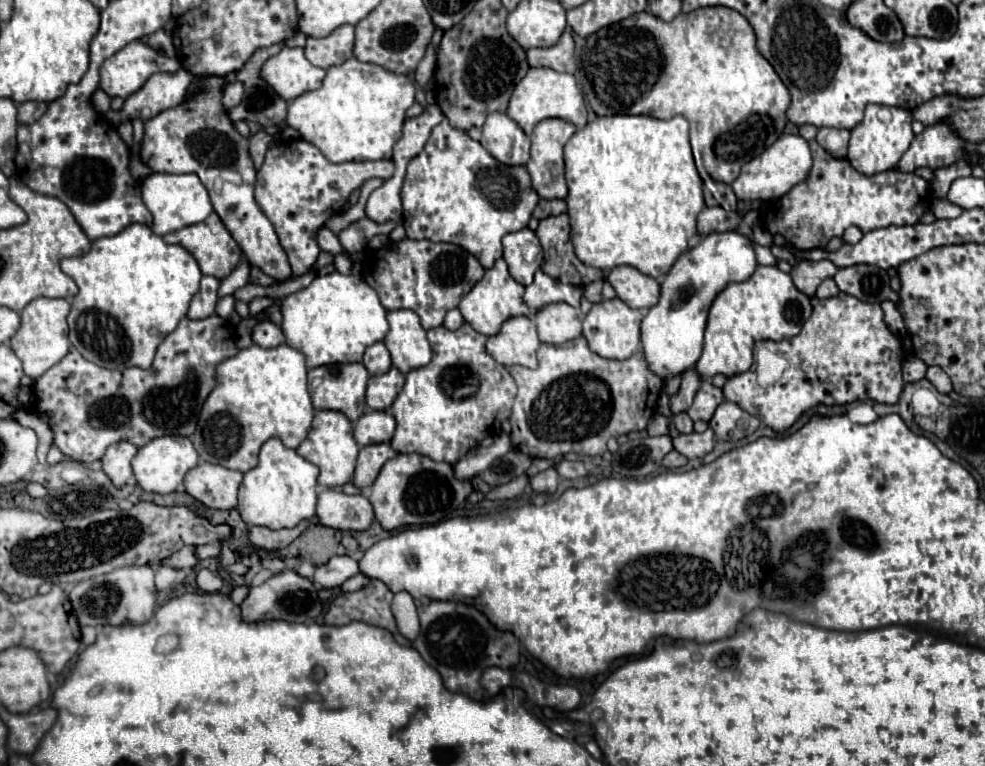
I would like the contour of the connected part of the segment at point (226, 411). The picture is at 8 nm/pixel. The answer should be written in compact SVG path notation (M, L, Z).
M253 344L217 366L217 386L203 404L191 440L203 460L247 472L257 464L261 444L273 436L281 438L287 448L297 448L305 440L313 416L305 356L287 344L277 348Z

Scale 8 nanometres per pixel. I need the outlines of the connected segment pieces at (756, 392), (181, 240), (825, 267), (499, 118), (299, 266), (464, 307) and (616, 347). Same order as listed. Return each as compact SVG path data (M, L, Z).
M845 292L829 300L817 300L817 296L813 296L811 304L813 312L801 332L789 340L777 342L777 350L787 356L789 362L781 380L763 388L757 384L755 370L751 368L727 378L723 386L725 400L739 404L757 418L761 416L761 422L779 434L817 404L843 406L857 400L897 404L905 388L901 376L903 348L899 338L883 322L879 304L861 302Z
M213 212L205 222L199 222L199 224L191 224L191 226L185 226L177 232L169 232L163 236L165 242L169 244L181 244L185 250L189 250L193 254L193 258L197 260L199 268L203 274L207 276L213 276L217 280L223 280L227 278L241 262L243 258L243 252L241 248L237 246L237 242L231 238L231 234L225 230L221 218Z
M799 260L791 270L791 278L793 278L793 284L801 292L805 292L805 296L813 296L817 286L825 278L831 278L835 272L837 272L837 266L831 260L819 260L819 262Z
M493 112L487 116L481 144L501 164L525 166L529 162L529 136L507 114Z
M305 140L277 142L267 150L265 162L257 172L255 200L273 224L279 242L291 264L291 278L307 274L317 256L317 232L327 218L341 212L349 194L365 184L369 178L391 178L395 166L391 160L365 160L365 162L329 162L313 144Z
M503 258L495 262L491 270L485 272L485 276L471 288L471 292L461 300L459 312L463 314L465 322L471 324L477 332L485 336L495 336L501 330L501 324L513 316L531 316L527 304L523 302L525 286L521 286L517 280L511 278L507 264Z
M613 298L613 300L601 300L593 304L589 314L583 320L583 336L589 342L589 348L597 352L603 358L613 358L613 360L625 360L633 356L641 348L641 338L639 338L639 328L641 328L643 312L629 308L623 300Z

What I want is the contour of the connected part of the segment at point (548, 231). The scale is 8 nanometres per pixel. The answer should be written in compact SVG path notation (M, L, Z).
M567 214L541 220L535 234L545 250L545 262L541 266L545 274L575 286L587 286L603 278L603 272L599 268L587 266L575 256Z

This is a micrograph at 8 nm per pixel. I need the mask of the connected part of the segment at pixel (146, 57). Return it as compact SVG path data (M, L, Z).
M135 40L135 42L127 44L125 48L121 48L119 52L115 52L111 58L105 60L105 64L99 70L99 74L101 74L99 88L105 94L109 94L111 98L113 96L127 98L133 92L137 92L151 74L155 74L155 72L177 72L177 68L179 68L179 62L177 60L171 60L171 58L159 54L157 50L153 50L151 46L143 44L141 40Z

